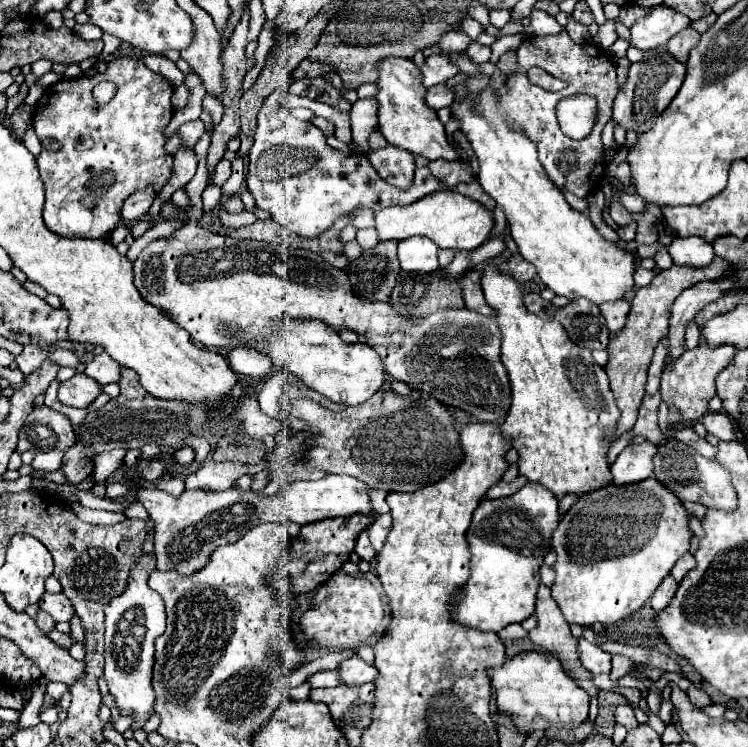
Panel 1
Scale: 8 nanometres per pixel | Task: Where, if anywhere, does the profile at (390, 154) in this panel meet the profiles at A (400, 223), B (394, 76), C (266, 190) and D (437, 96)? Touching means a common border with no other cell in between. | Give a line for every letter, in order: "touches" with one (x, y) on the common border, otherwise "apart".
A: apart
B: touches (402, 147)
C: touches (385, 179)
D: apart

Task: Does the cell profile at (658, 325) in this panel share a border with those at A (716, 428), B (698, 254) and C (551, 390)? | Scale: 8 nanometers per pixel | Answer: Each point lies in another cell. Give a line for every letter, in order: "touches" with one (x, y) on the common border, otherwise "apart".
A: apart
B: touches (694, 267)
C: touches (614, 400)

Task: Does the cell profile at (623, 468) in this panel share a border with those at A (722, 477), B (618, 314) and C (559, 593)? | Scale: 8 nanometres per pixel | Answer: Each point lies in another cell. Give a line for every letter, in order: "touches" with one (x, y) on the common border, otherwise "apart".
A: touches (652, 459)
B: apart
C: touches (630, 483)

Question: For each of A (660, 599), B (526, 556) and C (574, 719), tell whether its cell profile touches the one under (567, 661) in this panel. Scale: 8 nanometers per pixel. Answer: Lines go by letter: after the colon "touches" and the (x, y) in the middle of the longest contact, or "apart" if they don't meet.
A: apart
B: touches (535, 598)
C: touches (561, 665)

